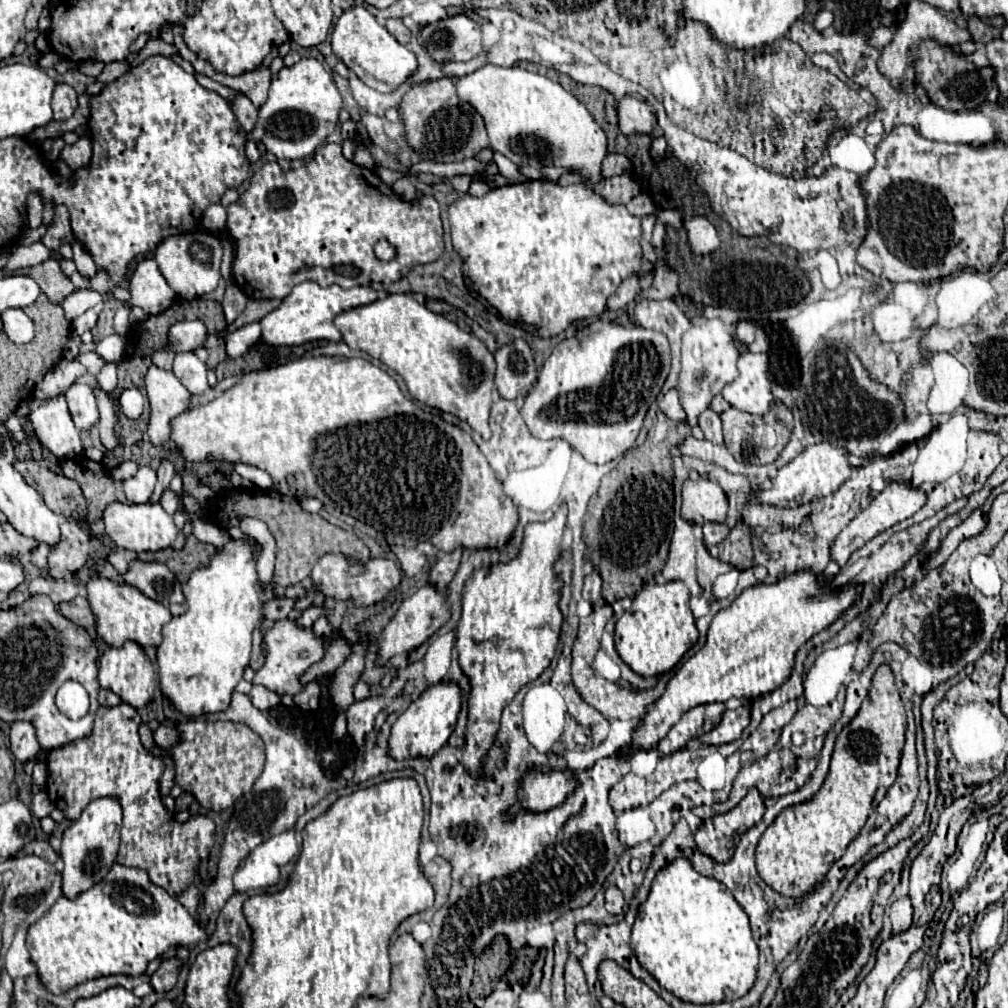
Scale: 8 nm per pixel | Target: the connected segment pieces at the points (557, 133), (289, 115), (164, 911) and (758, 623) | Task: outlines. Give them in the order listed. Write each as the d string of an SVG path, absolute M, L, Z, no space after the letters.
M486 64L472 74L456 78L456 94L484 118L490 146L514 164L530 164L534 168L566 166L592 182L602 180L600 164L608 154L606 136L584 104L558 82L520 66L504 68Z
M302 58L294 66L282 66L270 80L266 102L258 108L254 130L248 134L252 140L266 146L276 158L306 158L318 144L334 132L338 112L342 110L342 96L328 72L316 58Z
M122 864L112 866L102 882L80 892L74 900L60 896L26 932L30 960L38 968L42 986L52 994L62 994L90 978L144 974L148 962L168 948L192 948L202 940L208 936L174 896L152 884L146 870Z
M810 570L782 578L782 582L776 582L774 586L754 586L744 590L730 608L720 610L712 618L706 644L676 670L666 684L664 694L646 706L644 720L632 732L632 740L622 752L632 754L636 750L654 748L668 734L668 728L698 704L726 702L732 696L748 700L770 694L790 678L796 650L816 632L830 626L830 622L850 608L858 596L860 586L844 588L836 594L820 582L820 576L810 574Z

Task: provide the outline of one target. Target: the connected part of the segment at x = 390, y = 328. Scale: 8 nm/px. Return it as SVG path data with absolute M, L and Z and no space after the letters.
M388 294L386 298L374 300L366 306L344 310L334 318L334 324L342 332L342 338L350 348L362 350L384 362L388 368L394 368L406 380L406 386L416 400L458 416L460 420L468 422L472 430L482 434L482 438L490 438L488 416L492 406L494 356L476 336L460 330L454 322L446 320L444 316L430 312L412 294Z

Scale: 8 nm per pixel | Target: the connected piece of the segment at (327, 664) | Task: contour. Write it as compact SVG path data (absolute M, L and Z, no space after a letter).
M338 638L330 644L328 648L328 654L314 666L310 666L302 676L300 676L300 682L308 684L308 682L314 682L318 680L320 676L324 674L332 674L340 664L344 664L344 660L348 658L350 654L350 644L344 640L344 638Z

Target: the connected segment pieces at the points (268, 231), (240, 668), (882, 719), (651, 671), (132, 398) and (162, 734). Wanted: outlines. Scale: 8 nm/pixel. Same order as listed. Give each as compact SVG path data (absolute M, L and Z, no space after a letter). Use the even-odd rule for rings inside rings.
M322 144L312 160L308 164L304 164L302 168L298 170L282 170L276 162L266 162L262 168L260 168L260 174L254 172L252 176L252 182L248 186L248 190L244 192L244 196L240 196L234 204L228 206L228 236L232 238L234 242L234 262L232 262L232 280L234 284L248 296L248 298L278 298L282 300L286 294L290 294L290 290L298 284L298 282L304 282L304 280L314 280L318 282L320 286L330 286L330 284L338 284L342 288L352 288L352 286L370 286L370 284L390 284L390 282L396 282L400 278L404 278L410 268L414 264L426 264L426 262L434 262L442 256L442 250L444 250L444 240L442 240L442 220L440 220L440 206L438 202L432 198L432 196L420 196L418 202L404 202L400 200L390 186L386 186L372 170L368 168L362 168L350 160L346 160L342 156L342 148L340 144ZM380 238L386 238L390 244L396 246L396 252L398 256L390 262L380 262L374 254L374 244L380 240Z
M230 538L210 556L208 566L192 570L182 590L186 612L174 616L162 628L164 640L158 646L160 688L174 708L186 716L226 710L230 694L250 662L252 630L262 614L256 572L260 548L262 544L256 540Z
M882 664L872 676L870 692L858 714L836 738L830 770L820 790L810 800L784 808L762 834L756 846L756 866L766 884L780 894L794 896L806 894L810 886L822 882L822 874L842 856L842 850L846 850L868 814L884 798L890 782L894 782L904 746L904 730L904 704L890 666Z
M678 580L668 584L642 586L632 600L632 606L616 622L616 650L620 658L640 676L656 676L674 668L680 658L698 640L692 610L688 606L690 592Z
M130 388L130 390L122 390L120 398L120 410L126 418L138 418L142 414L142 408L144 408L144 396L140 394L140 390L136 388Z
M162 724L162 726L158 726L158 728L154 730L154 744L156 744L158 748L170 748L170 746L174 746L176 742L178 742L178 732L176 732L176 728Z

